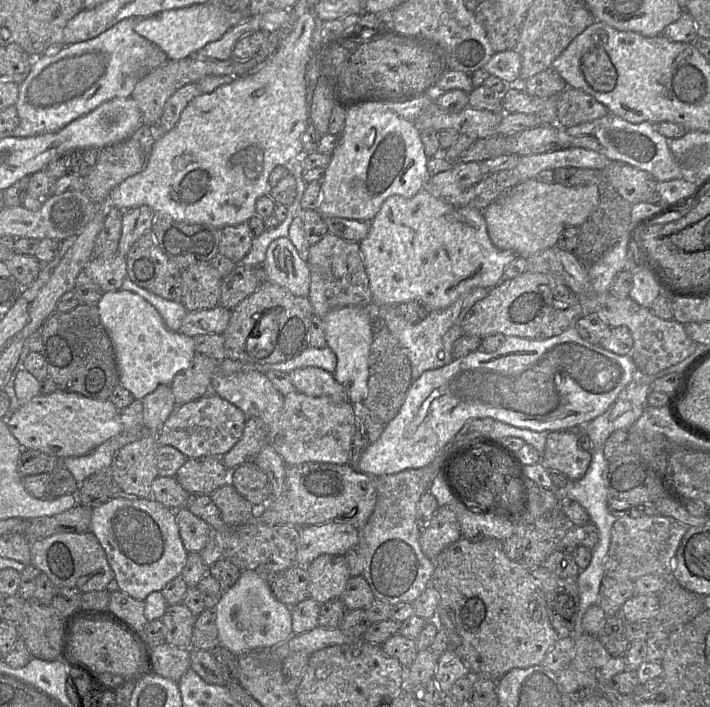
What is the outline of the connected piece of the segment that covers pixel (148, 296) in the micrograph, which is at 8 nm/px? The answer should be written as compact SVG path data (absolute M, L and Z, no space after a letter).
M128 277L123 281L121 290L133 292L144 298L157 309L168 329L180 332L182 321L188 312L180 300L166 300L150 293L136 285Z

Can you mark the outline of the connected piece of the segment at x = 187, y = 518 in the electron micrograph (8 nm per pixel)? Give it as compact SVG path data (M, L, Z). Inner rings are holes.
M187 507L174 511L185 549L188 553L200 553L213 536L214 531L207 522L194 515Z

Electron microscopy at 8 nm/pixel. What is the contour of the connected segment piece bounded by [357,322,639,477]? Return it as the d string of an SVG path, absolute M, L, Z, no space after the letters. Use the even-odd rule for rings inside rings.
M576 322L569 326L565 331L557 336L544 340L531 340L521 337L507 337L506 341L495 352L485 353L477 350L469 355L453 359L449 364L433 370L428 370L414 381L406 395L403 405L401 406L396 417L385 425L381 436L370 446L366 447L361 459L357 465L357 470L371 477L382 475L396 474L407 469L418 469L428 466L440 454L443 448L456 436L464 424L472 419L493 418L517 428L529 429L536 432L542 431L565 431L581 429L585 424L595 417L604 413L616 400L619 393L636 377L639 371L631 359L630 355L617 355L602 348L599 344L593 345L580 337Z

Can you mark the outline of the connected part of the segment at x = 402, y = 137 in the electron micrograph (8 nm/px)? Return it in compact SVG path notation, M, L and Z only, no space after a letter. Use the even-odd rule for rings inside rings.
M368 103L347 110L345 125L338 145L321 181L321 203L318 212L322 217L340 217L359 221L371 221L390 196L405 198L415 196L424 188L427 179L427 161L420 131L408 121L387 108L385 103Z

